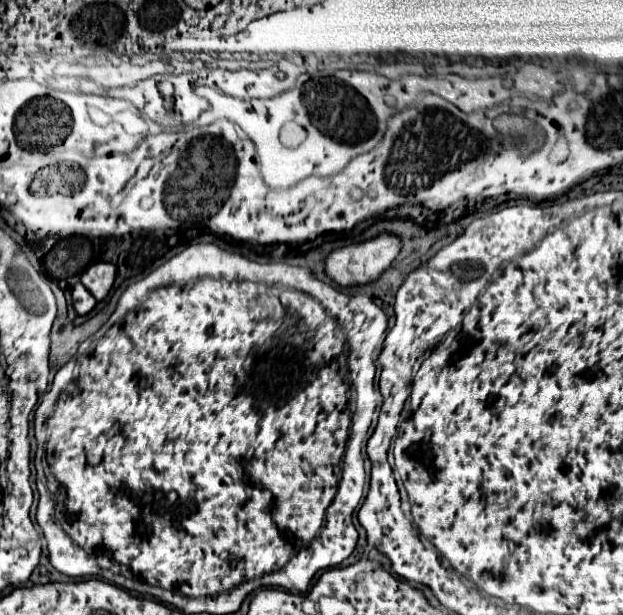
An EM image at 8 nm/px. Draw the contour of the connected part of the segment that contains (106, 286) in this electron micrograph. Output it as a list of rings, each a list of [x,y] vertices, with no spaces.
[[[95,263],[83,275],[81,283],[91,291],[91,295],[101,301],[107,297],[115,281],[115,265],[113,263]]]

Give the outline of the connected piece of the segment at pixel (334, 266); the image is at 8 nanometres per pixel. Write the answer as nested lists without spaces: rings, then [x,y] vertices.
[[[379,233],[377,237],[357,243],[357,245],[345,245],[339,249],[333,249],[325,259],[325,275],[333,279],[339,287],[355,287],[355,285],[369,285],[377,281],[393,263],[393,259],[401,253],[401,237],[395,233]]]

